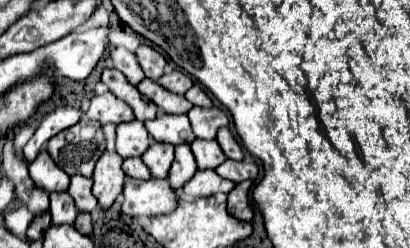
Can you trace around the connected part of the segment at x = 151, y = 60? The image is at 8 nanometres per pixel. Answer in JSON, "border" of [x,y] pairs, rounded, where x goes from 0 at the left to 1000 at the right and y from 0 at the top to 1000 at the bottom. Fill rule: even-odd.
{"border":[[[359,177],[339,185],[334,210],[329,210],[329,226],[334,226],[334,250],[349,274],[349,290],[354,290],[359,315],[383,323],[383,315],[398,306],[398,274],[402,274],[407,242],[373,185],[359,185]]]}

